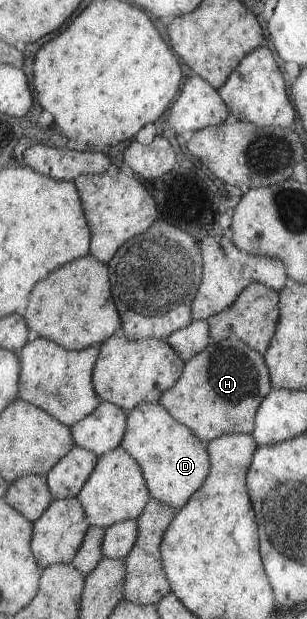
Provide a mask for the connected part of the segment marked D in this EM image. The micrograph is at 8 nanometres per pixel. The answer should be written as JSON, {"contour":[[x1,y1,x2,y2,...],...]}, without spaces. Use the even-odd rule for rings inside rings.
{"contour":[[158,402,138,404,128,412,127,431,124,432,120,448,127,450,138,462,146,479,150,498,171,505,177,510,202,485,209,472,210,462,205,442,198,439,185,425,176,421]]}

